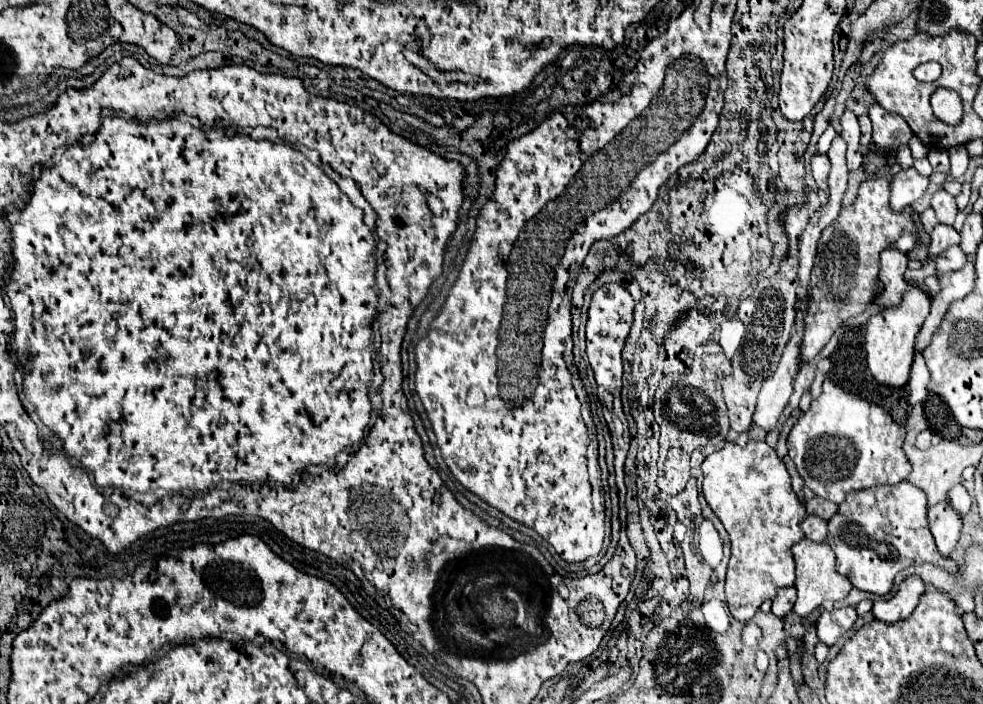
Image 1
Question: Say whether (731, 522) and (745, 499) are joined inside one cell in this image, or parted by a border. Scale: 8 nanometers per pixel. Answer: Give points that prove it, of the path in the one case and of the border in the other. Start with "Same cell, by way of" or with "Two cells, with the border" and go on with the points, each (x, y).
Same cell, by way of (742, 511)

